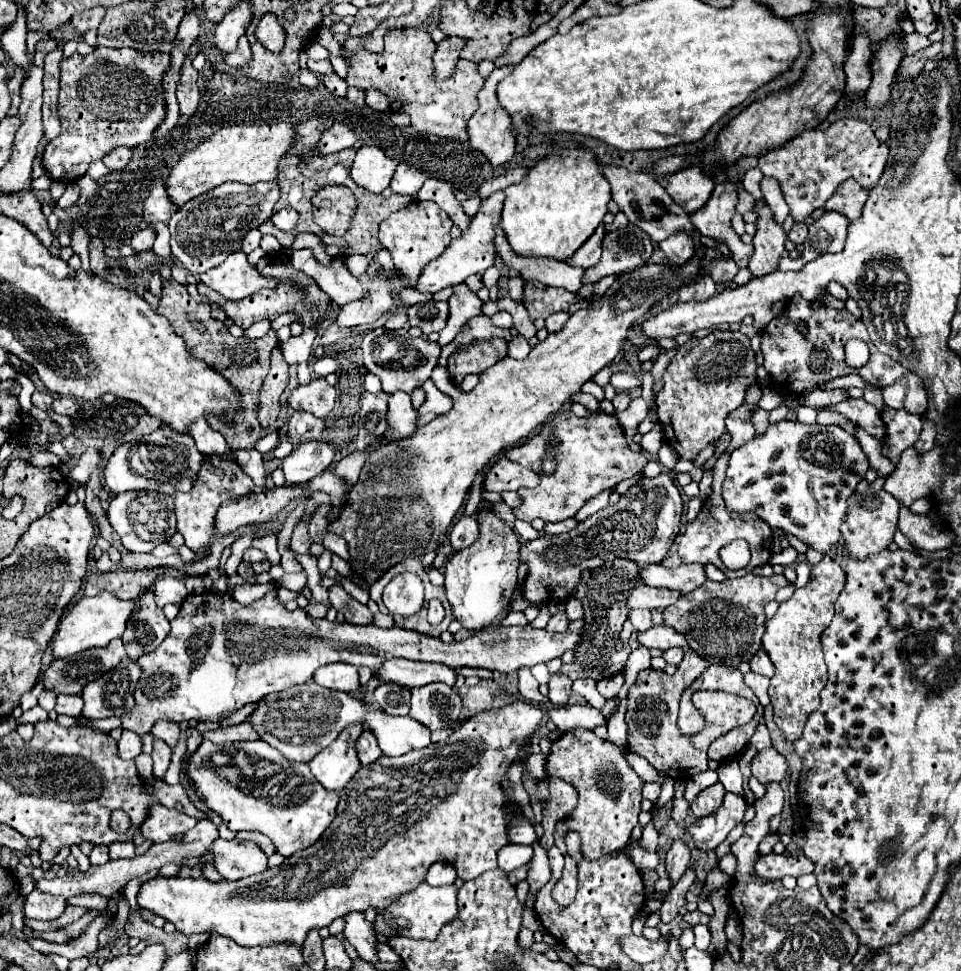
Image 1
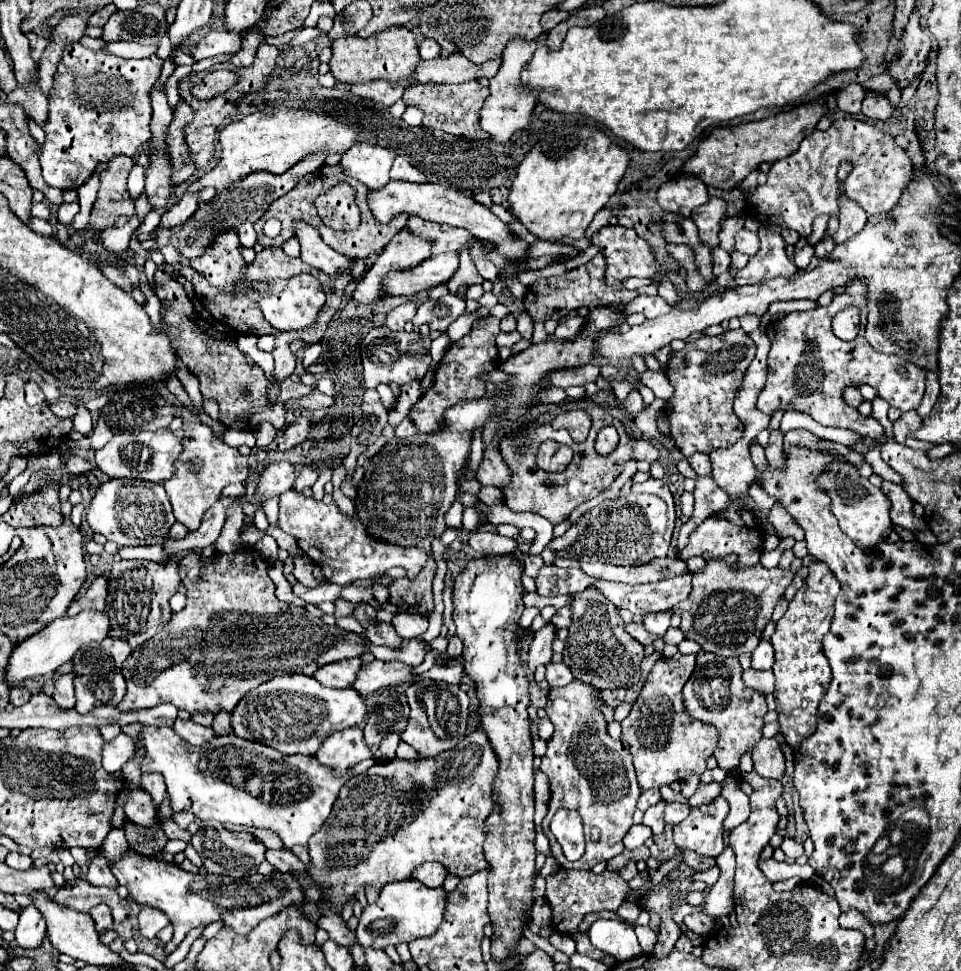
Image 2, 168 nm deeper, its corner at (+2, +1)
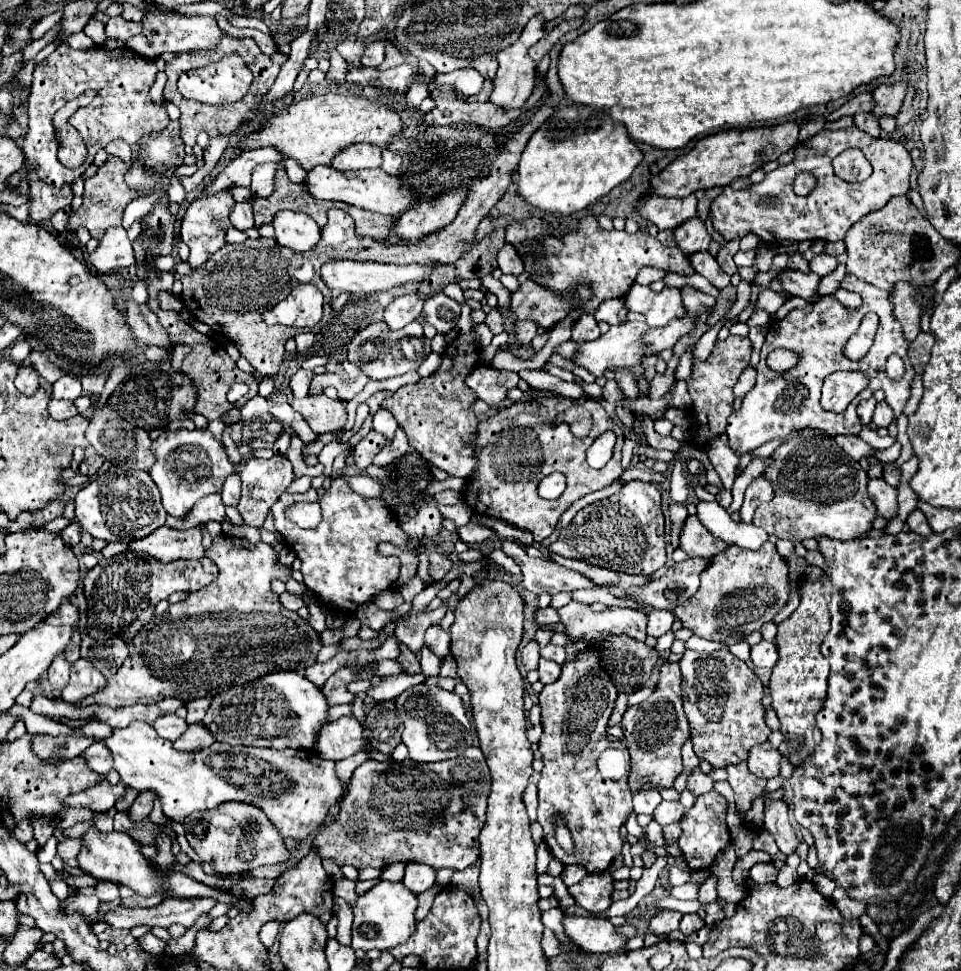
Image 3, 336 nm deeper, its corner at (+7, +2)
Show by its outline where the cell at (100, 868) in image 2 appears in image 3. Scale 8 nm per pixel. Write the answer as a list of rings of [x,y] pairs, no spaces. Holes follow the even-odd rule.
[[[103,881],[95,887],[95,891],[97,891],[97,897],[101,899],[101,903],[109,903],[109,901],[115,901],[119,897],[119,885],[115,885],[115,883]]]

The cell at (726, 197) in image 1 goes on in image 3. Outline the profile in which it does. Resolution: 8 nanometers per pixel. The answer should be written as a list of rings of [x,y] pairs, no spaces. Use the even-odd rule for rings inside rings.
[[[699,217],[689,219],[689,223],[683,223],[681,227],[673,229],[673,237],[677,241],[677,247],[689,257],[697,251],[709,249],[709,233]]]

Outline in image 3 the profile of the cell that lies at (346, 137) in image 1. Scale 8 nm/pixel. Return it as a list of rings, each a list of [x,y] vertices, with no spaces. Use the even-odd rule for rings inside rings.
[[[263,163],[257,165],[251,173],[251,189],[257,193],[257,197],[269,197],[275,189],[275,173],[279,165],[277,163]]]

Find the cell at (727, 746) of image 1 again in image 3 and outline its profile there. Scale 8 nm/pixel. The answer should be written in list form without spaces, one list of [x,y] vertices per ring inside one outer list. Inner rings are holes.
[[[729,649],[717,653],[685,651],[679,665],[683,673],[683,707],[699,759],[709,761],[713,767],[727,767],[745,761],[753,745],[769,739],[771,729],[765,723],[765,709],[761,705],[763,683],[745,661],[731,655]]]

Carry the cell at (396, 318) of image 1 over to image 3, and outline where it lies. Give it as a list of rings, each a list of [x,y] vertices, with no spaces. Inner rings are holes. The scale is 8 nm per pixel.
[[[417,293],[397,297],[393,303],[385,307],[385,323],[391,329],[403,329],[407,323],[421,319],[423,303],[425,301]]]

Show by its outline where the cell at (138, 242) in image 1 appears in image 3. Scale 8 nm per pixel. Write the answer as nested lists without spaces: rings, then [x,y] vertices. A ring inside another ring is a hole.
[[[261,147],[261,149],[243,151],[241,155],[237,155],[237,157],[215,177],[215,181],[205,189],[205,193],[213,193],[213,191],[225,189],[225,187],[249,185],[253,167],[259,165],[259,163],[265,163],[265,161],[281,161],[281,153],[275,151],[273,147]]]

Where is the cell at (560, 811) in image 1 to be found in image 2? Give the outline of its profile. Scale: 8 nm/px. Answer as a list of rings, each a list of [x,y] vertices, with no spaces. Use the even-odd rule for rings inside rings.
[[[536,772],[536,786],[534,786],[534,823],[541,824],[548,812],[548,802],[550,802],[550,786],[548,778],[544,772]]]

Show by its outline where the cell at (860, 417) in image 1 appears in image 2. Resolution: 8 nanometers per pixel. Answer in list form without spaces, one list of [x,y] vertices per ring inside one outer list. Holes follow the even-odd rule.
[[[852,280],[846,285],[843,294],[835,294],[828,306],[818,307],[810,312],[792,312],[770,324],[766,334],[772,342],[772,350],[768,354],[768,380],[764,390],[758,396],[758,410],[766,414],[774,414],[774,410],[800,410],[808,412],[822,426],[838,426],[854,430],[862,436],[870,436],[880,440],[884,436],[884,428],[872,416],[862,416],[856,408],[850,408],[842,400],[842,388],[856,384],[870,384],[878,390],[878,394],[894,408],[908,412],[918,410],[924,396],[926,372],[900,360],[892,354],[876,352],[866,340],[866,284],[863,280]],[[847,305],[857,305],[861,310],[860,334],[852,342],[844,342],[836,338],[832,332],[832,318],[844,310]]]

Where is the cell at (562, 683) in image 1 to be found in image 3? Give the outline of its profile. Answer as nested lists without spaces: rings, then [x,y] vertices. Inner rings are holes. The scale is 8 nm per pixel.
[[[541,659],[537,671],[539,671],[539,681],[547,685],[547,683],[553,683],[555,679],[559,679],[561,665],[557,665],[555,661],[549,661],[549,659]]]

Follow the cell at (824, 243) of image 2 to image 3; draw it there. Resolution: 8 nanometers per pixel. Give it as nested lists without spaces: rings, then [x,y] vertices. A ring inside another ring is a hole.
[[[821,253],[821,255],[817,255],[809,265],[811,265],[811,271],[813,271],[813,273],[817,273],[819,277],[825,277],[825,275],[829,275],[831,271],[835,271],[835,267],[839,265],[839,261],[837,261],[835,257],[831,257],[831,255]]]

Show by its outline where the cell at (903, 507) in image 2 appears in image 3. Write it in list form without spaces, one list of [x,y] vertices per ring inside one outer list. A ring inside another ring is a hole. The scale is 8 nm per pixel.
[[[883,477],[869,479],[867,493],[877,507],[877,515],[883,519],[893,519],[897,515],[897,489],[891,487]]]

